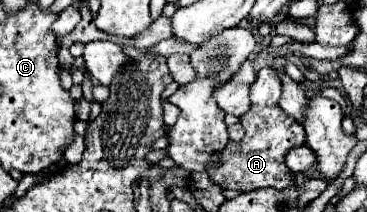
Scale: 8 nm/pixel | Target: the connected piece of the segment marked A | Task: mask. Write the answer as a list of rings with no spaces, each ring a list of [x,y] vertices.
[[[261,68],[255,84],[251,86],[251,108],[241,116],[241,124],[245,128],[245,136],[239,142],[229,142],[229,146],[219,154],[221,164],[209,166],[207,172],[213,180],[221,182],[225,188],[251,192],[259,188],[289,188],[293,186],[295,174],[285,168],[285,154],[295,146],[305,144],[303,126],[285,114],[277,102],[281,96],[281,80],[277,78],[273,68]]]

